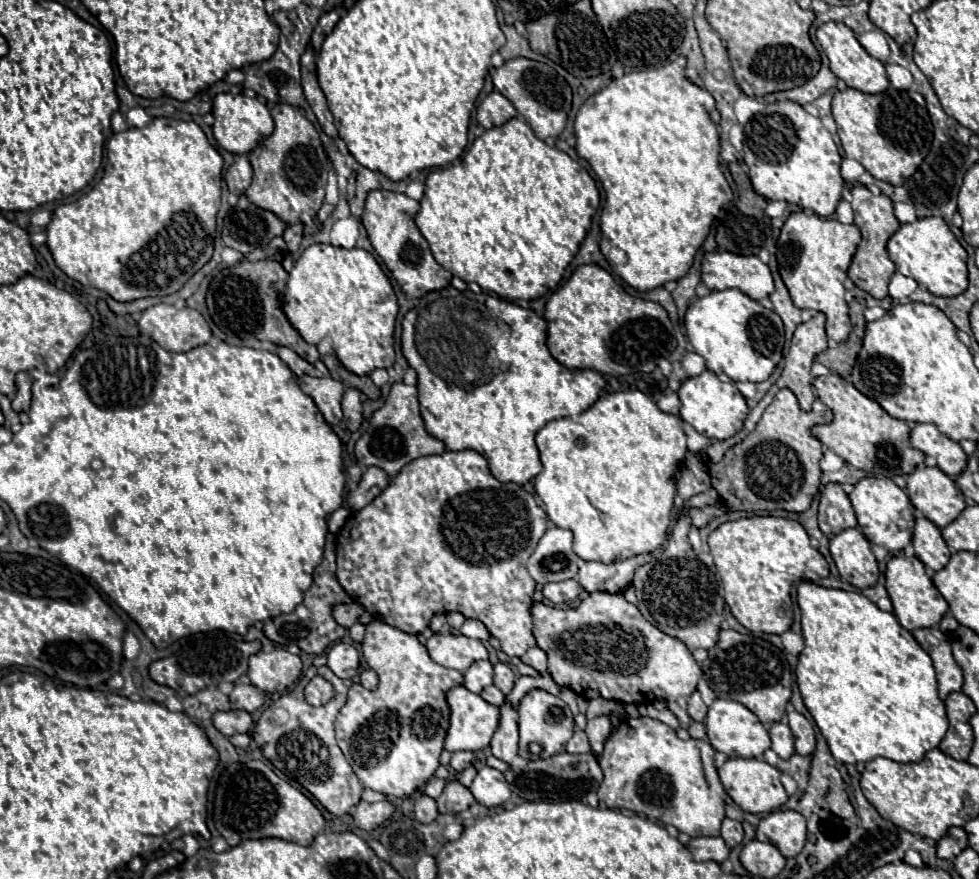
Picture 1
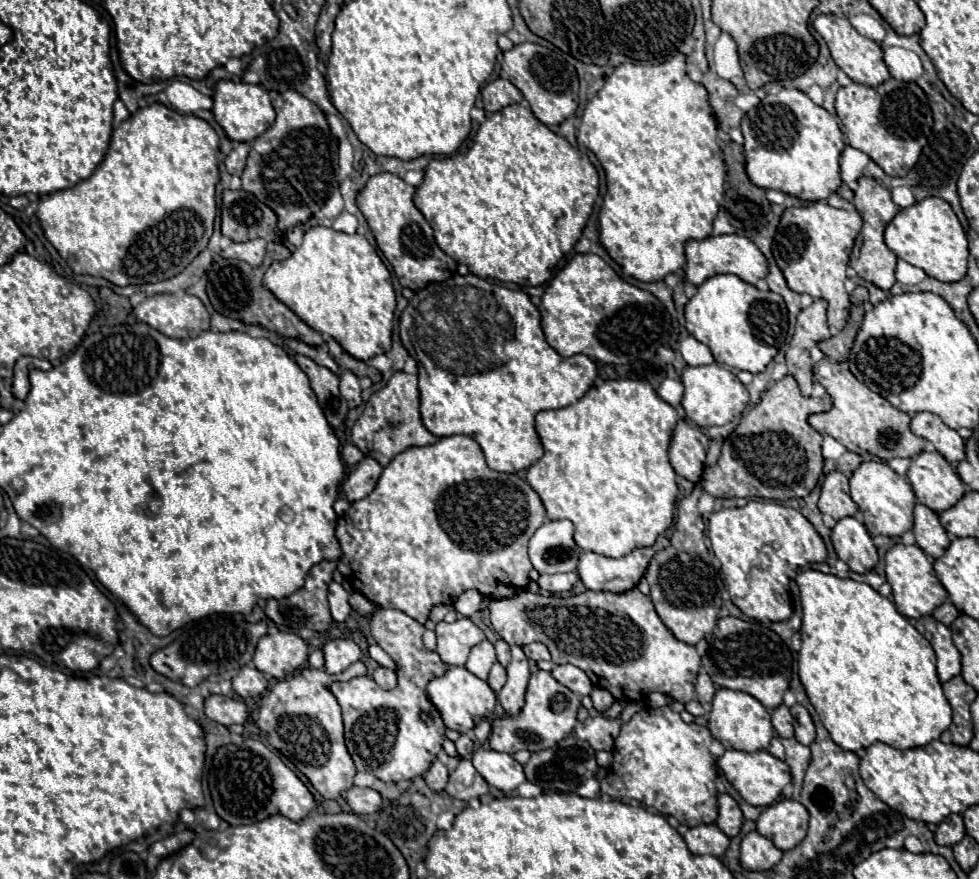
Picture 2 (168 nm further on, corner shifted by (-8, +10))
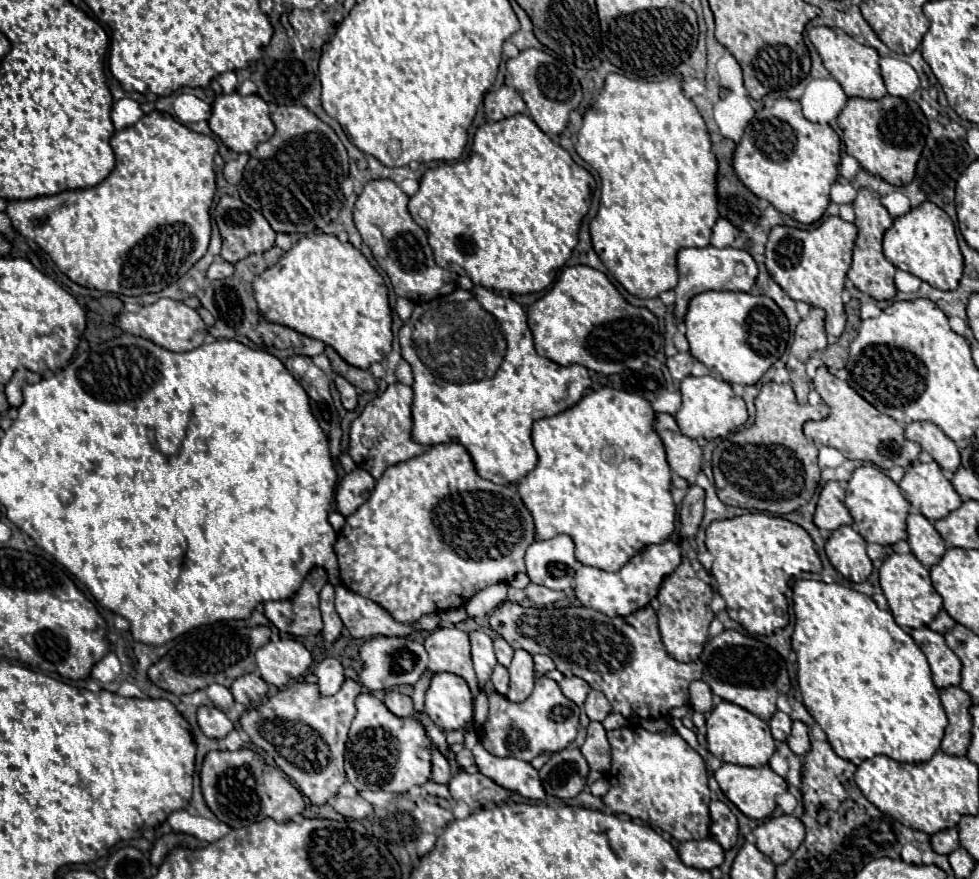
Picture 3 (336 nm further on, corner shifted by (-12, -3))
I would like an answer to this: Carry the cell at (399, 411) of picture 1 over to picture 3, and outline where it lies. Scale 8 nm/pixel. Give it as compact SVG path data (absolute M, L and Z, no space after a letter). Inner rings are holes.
M393 383L383 391L383 395L369 401L361 411L361 415L351 423L349 457L357 463L357 467L371 473L373 479L379 479L387 467L417 457L425 451L425 447L421 447L411 439L411 427L413 427L411 401L413 401L413 389L403 383Z

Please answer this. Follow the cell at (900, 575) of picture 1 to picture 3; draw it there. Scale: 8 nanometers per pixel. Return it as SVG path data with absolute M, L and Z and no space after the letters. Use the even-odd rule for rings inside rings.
M891 553L879 569L879 583L881 583L883 595L887 597L889 611L895 617L895 623L903 629L917 629L917 627L929 625L929 621L943 607L939 593L931 585L929 571L917 561L917 557L913 553L907 553L907 555Z

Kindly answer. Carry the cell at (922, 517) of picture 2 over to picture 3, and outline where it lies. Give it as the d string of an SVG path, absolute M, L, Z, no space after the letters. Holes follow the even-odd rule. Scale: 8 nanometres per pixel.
M909 513L909 517L907 517L907 543L913 551L913 555L927 569L933 567L947 551L943 539L935 531L935 527L921 513Z

